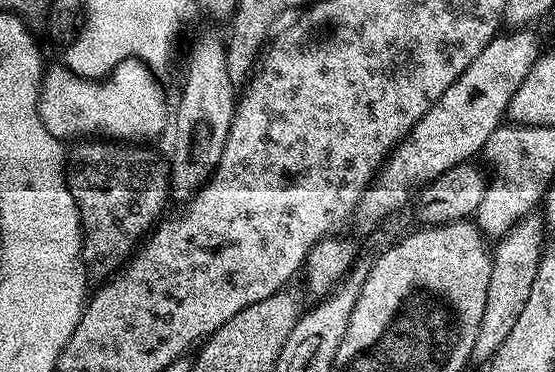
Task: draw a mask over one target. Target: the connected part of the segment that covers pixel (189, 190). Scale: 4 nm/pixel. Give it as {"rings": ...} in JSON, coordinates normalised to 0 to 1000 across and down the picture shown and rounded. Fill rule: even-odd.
{"rings":[[[364,89],[342,132],[342,156],[335,164],[335,220],[328,228],[328,253],[321,261],[321,296],[310,304],[310,355],[314,352],[314,403],[303,419],[306,449],[306,519],[312,527],[341,535],[371,495],[371,484],[393,446],[396,417],[404,411],[404,384],[411,368],[411,341],[422,317],[425,280],[425,220],[411,202],[407,167],[407,110],[386,89]]]}

